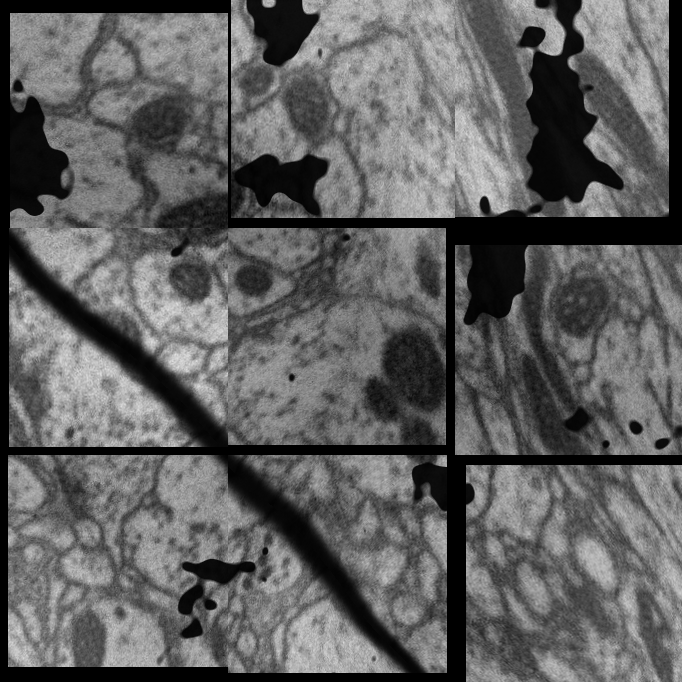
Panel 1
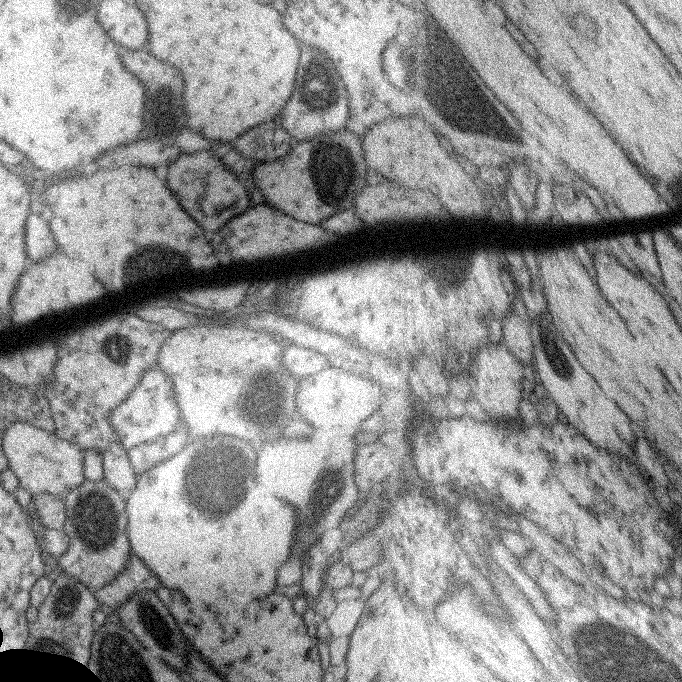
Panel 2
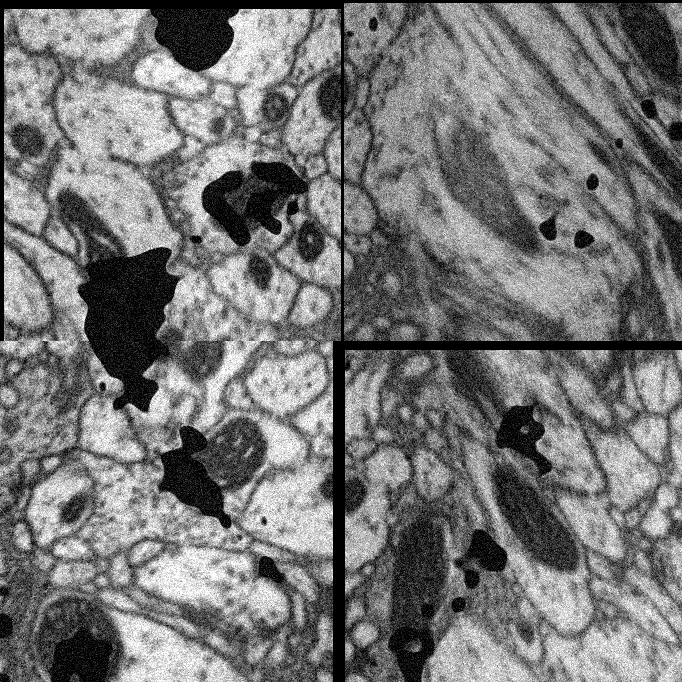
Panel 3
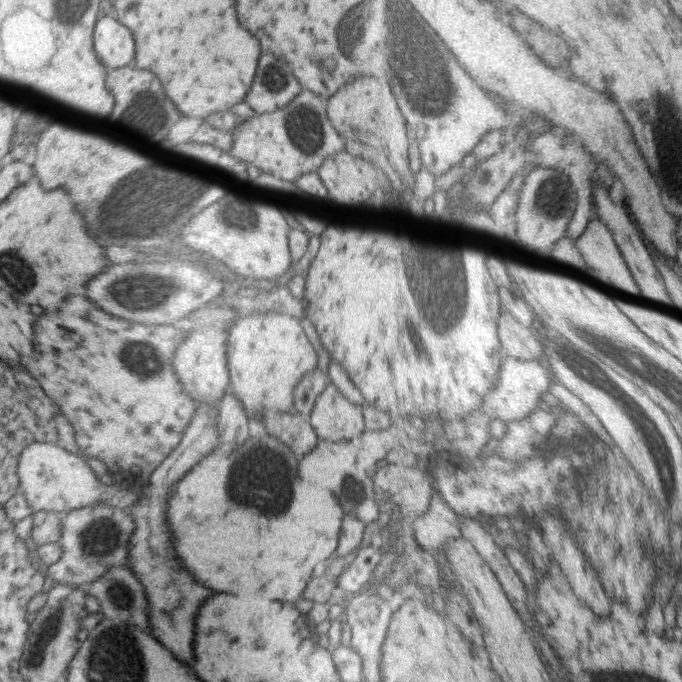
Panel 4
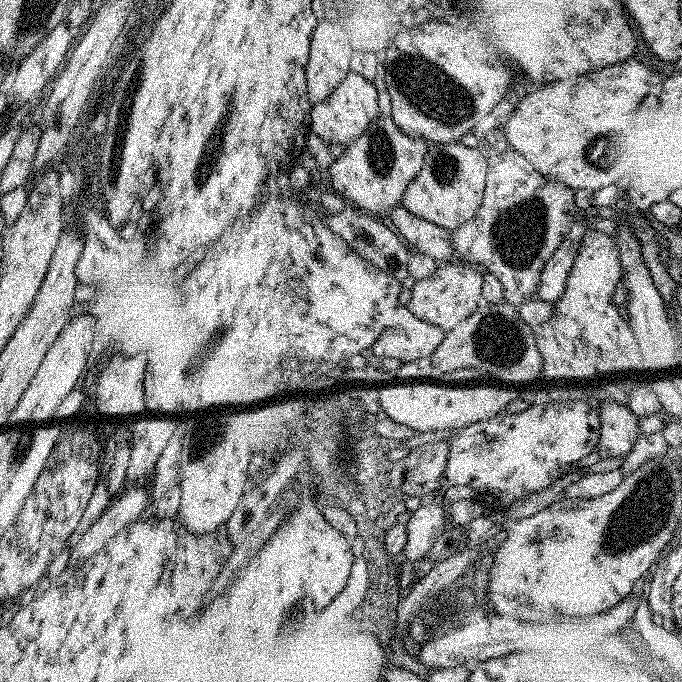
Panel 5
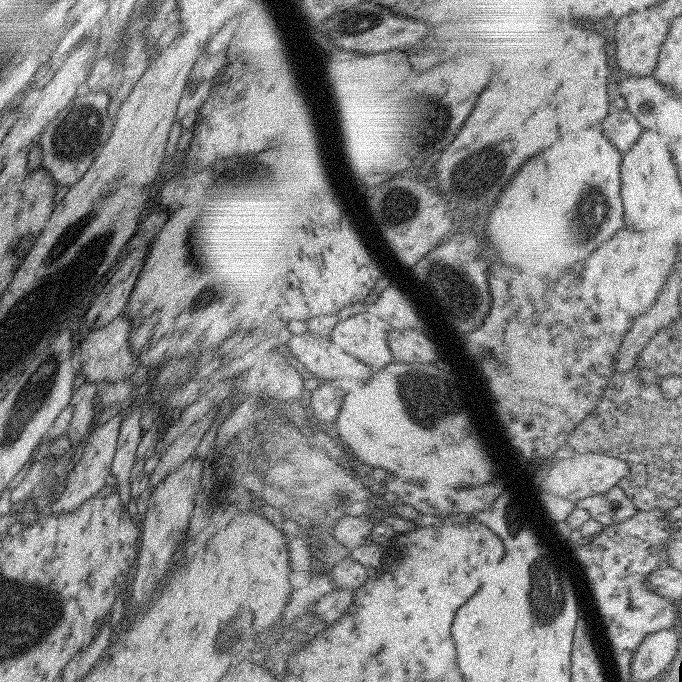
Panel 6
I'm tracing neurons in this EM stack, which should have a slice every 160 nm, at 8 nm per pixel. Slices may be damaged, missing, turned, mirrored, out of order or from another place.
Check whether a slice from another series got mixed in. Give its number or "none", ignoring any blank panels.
none

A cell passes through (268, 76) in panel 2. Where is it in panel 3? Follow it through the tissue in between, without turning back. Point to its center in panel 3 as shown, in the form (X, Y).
(248, 21)

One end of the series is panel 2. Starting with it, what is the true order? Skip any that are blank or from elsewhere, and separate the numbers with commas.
2, 4, 6, 1, 5, 3

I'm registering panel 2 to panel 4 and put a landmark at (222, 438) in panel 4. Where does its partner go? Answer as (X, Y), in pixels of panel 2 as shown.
(183, 418)

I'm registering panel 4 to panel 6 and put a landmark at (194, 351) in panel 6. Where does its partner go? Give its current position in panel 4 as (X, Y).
(461, 434)

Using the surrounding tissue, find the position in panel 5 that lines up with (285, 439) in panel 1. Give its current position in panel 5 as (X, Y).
(329, 356)

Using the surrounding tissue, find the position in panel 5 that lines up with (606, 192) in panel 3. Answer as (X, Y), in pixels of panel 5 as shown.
(133, 116)

